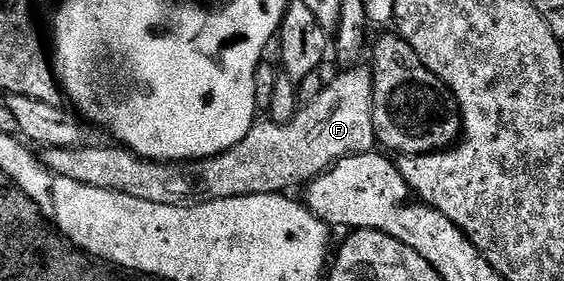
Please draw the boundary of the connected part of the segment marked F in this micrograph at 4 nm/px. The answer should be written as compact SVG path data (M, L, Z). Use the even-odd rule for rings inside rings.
M346 68L342 75L335 80L334 83L323 85L320 96L316 96L316 100L305 103L295 114L293 120L288 124L281 126L269 120L255 121L254 126L248 132L248 136L244 136L244 140L240 140L240 144L236 144L232 148L225 150L223 154L217 154L211 158L200 158L197 162L154 162L151 158L141 158L139 154L133 154L130 150L123 148L118 144L110 144L110 147L89 146L83 144L73 146L72 148L49 148L45 151L44 164L50 169L51 174L59 174L68 180L76 180L80 184L88 184L92 188L104 188L111 190L117 194L127 194L128 196L136 196L136 200L148 200L148 204L168 204L169 206L195 206L196 204L204 204L212 200L228 200L236 196L256 196L257 194L286 194L294 192L299 188L305 187L314 178L319 178L321 174L335 166L340 160L344 160L353 154L369 154L375 149L376 139L374 137L374 75L369 69L354 70L358 68Z

